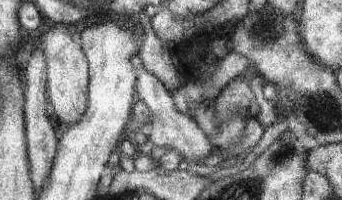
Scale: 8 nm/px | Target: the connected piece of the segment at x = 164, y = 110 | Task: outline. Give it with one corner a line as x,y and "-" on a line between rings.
146,70
136,74
136,99
142,100
146,104
151,115
145,130
149,138
149,145
164,146
166,149
176,151
188,162
208,157
211,152
209,138
189,113
178,112
172,92
168,91
154,74
148,73

